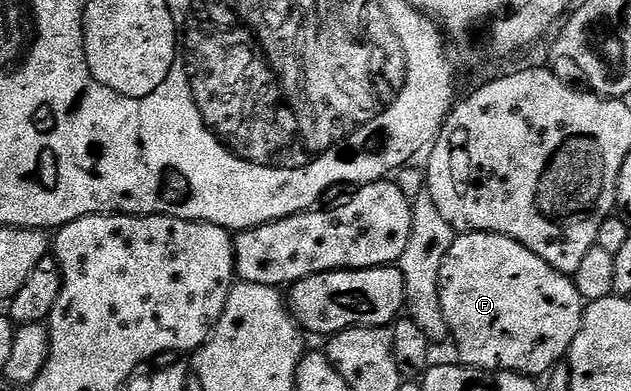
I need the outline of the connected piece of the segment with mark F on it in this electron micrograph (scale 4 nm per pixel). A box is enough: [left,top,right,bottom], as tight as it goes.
[440,232,586,375]

